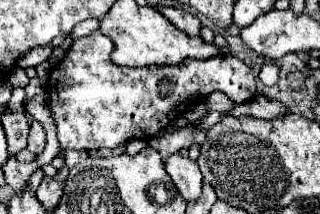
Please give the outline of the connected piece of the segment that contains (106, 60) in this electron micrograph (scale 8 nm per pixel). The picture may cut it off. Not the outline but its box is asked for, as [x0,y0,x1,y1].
[46,31,256,149]

